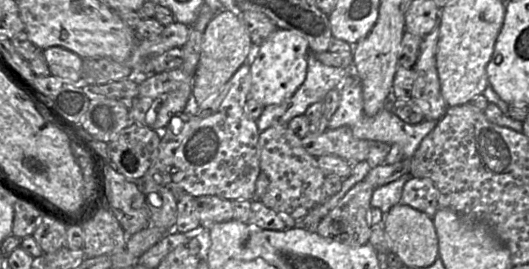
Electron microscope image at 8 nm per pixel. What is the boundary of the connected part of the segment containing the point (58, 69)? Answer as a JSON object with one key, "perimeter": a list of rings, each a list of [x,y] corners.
{"perimeter":[[[53,46],[43,50],[50,75],[70,83],[80,83],[83,59],[63,47]]]}

